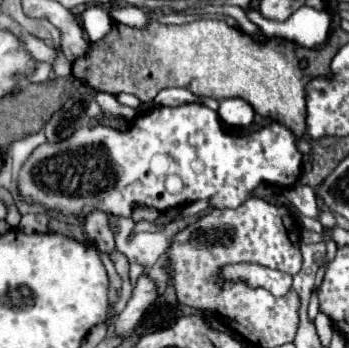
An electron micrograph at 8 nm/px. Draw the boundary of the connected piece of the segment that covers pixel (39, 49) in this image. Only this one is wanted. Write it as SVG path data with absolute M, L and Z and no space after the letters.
M23 34L23 40L25 40L27 50L29 50L39 62L49 62L49 64L55 62L57 50L55 50L53 46L47 46L43 40L37 40L37 38L29 36L29 34Z

